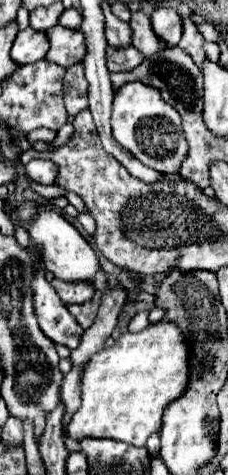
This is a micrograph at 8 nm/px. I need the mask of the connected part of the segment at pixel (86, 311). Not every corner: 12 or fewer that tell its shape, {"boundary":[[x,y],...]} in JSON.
{"boundary":[[100,292],[86,304],[66,304],[68,312],[86,330],[92,326]]}

